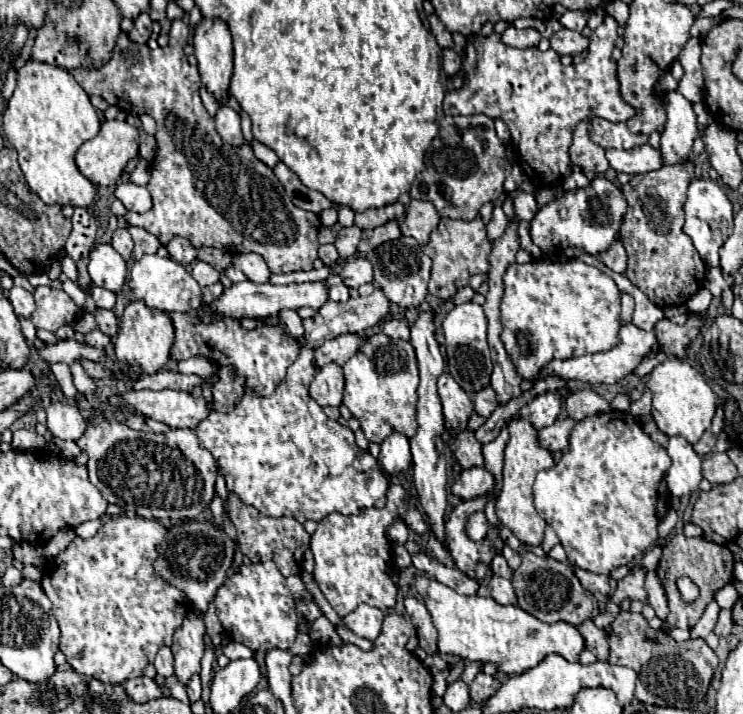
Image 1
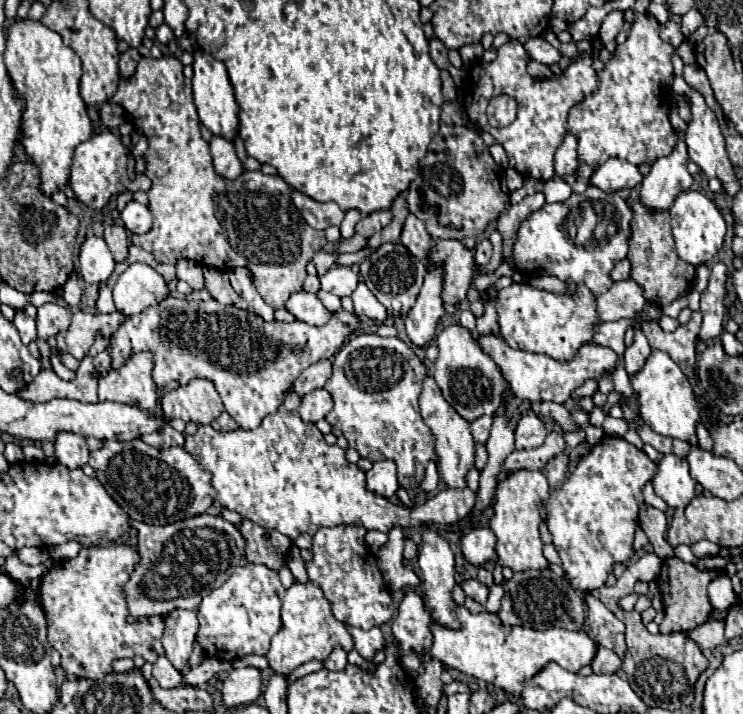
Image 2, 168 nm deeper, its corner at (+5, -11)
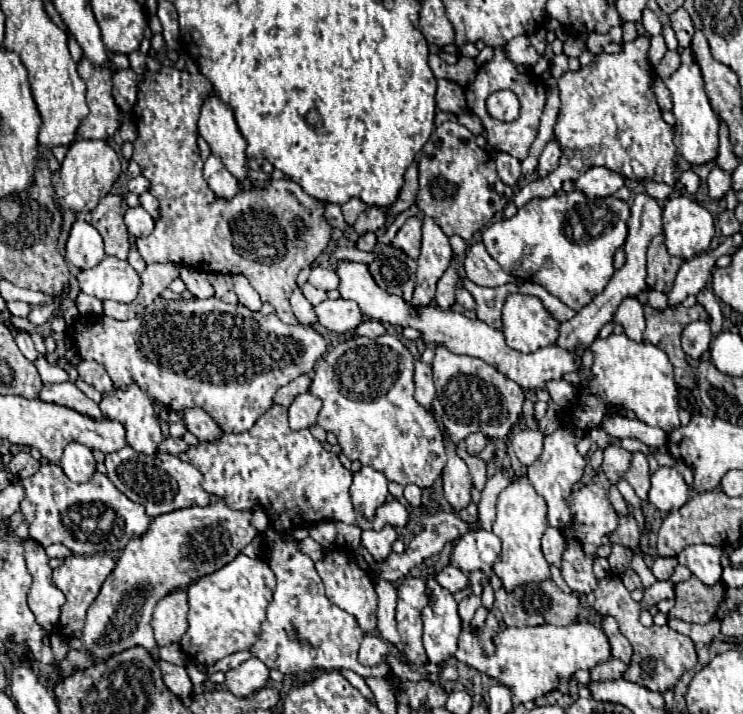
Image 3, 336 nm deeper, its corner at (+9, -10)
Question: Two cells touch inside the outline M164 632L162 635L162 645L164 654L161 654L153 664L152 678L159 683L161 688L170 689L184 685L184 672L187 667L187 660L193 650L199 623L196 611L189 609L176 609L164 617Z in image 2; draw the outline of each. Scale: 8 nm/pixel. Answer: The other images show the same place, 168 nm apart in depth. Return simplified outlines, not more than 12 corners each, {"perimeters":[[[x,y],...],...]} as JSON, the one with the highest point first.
{"perimeters":[[[196,611],[164,617],[164,656],[185,672],[199,623]],[[161,654],[152,678],[161,688],[184,685],[180,672]]]}

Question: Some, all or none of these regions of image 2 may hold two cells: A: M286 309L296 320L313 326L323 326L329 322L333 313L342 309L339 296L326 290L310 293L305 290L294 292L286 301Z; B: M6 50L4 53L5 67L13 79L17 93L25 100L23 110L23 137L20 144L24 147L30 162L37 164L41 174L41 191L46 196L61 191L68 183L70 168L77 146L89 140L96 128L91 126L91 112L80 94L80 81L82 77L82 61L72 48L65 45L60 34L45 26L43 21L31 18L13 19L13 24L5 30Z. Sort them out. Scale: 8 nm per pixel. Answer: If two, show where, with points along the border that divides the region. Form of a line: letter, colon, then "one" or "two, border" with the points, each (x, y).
A: two, border (316, 293), (316, 297), (333, 312)
B: one

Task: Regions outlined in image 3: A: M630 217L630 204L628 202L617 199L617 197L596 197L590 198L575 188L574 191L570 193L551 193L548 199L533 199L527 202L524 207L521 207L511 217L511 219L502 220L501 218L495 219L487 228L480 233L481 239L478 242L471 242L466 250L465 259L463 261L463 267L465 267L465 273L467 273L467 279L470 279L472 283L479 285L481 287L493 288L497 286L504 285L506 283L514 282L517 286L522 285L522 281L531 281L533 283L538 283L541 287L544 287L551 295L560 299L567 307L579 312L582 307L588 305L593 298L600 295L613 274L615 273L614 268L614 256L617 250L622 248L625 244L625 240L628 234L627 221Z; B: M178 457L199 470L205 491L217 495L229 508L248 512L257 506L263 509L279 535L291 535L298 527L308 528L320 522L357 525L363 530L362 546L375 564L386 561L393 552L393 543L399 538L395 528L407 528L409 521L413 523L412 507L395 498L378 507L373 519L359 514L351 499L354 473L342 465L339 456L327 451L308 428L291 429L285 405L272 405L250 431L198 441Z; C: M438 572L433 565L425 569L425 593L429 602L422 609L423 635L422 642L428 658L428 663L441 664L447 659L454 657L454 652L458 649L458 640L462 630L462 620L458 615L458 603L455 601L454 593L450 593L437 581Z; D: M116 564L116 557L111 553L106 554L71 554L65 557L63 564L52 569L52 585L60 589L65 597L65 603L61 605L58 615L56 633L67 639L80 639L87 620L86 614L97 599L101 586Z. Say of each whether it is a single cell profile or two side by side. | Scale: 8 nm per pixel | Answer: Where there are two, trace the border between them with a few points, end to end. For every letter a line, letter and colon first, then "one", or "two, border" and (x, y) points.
A: two, border (481, 238), (488, 254), (506, 272), (522, 280)
B: two, border (394, 528), (391, 525), (385, 525), (378, 530), (363, 530)
C: one
D: one

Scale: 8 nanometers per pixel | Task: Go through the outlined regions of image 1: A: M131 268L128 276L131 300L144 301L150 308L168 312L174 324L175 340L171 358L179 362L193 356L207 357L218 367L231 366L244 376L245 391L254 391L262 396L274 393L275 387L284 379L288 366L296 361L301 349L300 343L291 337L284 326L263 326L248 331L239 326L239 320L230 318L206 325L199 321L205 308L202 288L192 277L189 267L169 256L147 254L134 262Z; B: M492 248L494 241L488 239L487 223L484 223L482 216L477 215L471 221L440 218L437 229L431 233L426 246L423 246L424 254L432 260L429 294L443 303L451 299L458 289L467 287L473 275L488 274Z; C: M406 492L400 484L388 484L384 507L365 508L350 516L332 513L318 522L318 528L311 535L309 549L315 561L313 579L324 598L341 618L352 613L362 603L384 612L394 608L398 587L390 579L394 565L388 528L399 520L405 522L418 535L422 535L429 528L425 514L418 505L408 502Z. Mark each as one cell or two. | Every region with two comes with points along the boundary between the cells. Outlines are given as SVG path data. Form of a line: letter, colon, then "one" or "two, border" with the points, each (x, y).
A: two, border (203, 306), (188, 312), (168, 312)
B: one
C: one

